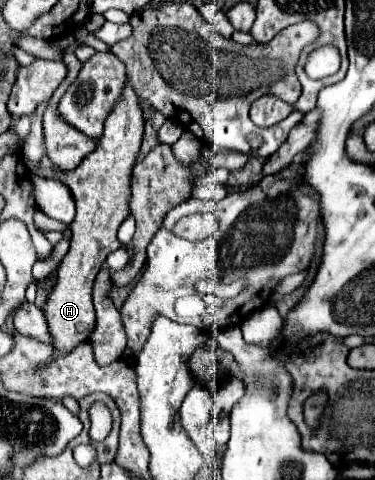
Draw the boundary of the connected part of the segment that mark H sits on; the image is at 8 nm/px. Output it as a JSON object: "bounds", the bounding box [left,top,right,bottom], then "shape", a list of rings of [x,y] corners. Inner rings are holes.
{"bounds":[44,82,144,352],"shape":[[[126,82],[122,98],[116,102],[104,122],[104,134],[102,138],[98,138],[96,150],[90,152],[76,170],[56,176],[72,190],[72,196],[76,200],[76,218],[70,224],[70,250],[58,266],[58,282],[44,306],[50,334],[54,336],[54,348],[58,352],[72,350],[74,346],[78,346],[78,342],[88,340],[94,332],[96,312],[92,304],[92,286],[96,274],[106,262],[106,256],[122,246],[116,238],[116,232],[130,214],[130,178],[140,154],[142,136],[144,110],[140,106],[140,96],[132,88],[132,84]]]}

